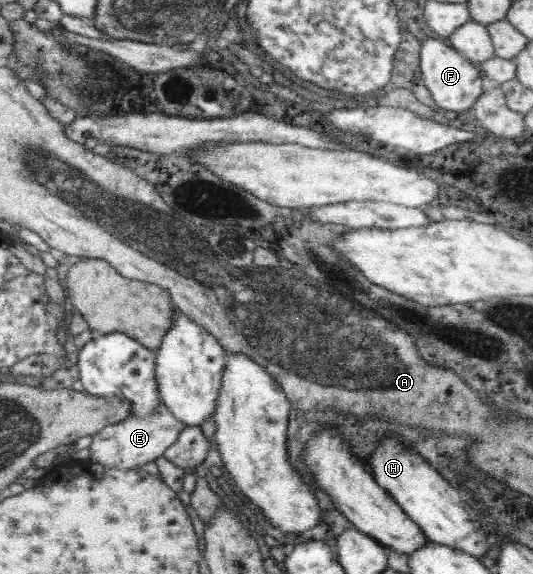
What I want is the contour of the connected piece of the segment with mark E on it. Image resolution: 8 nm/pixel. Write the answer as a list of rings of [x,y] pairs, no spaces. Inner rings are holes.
[[[163,404],[157,407],[155,413],[145,417],[128,416],[121,422],[102,428],[92,436],[92,443],[89,446],[90,460],[106,468],[116,468],[120,470],[132,470],[144,467],[148,462],[155,462],[163,456],[186,427],[178,421],[174,414]]]

